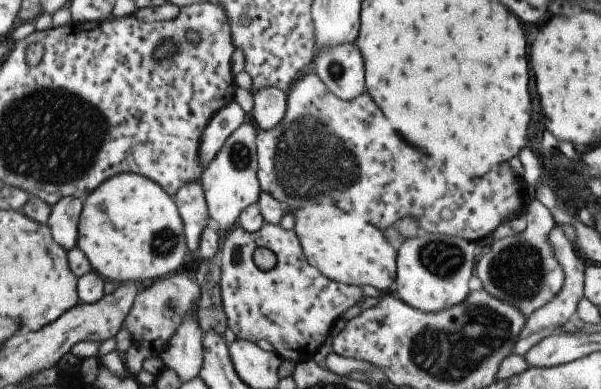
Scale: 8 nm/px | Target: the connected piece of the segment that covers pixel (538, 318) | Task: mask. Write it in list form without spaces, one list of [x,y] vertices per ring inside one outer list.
[[[554,224],[552,229],[546,234],[546,241],[549,248],[552,250],[553,256],[556,258],[558,265],[563,273],[563,285],[560,291],[542,307],[535,309],[530,315],[525,317],[524,325],[516,336],[511,353],[517,356],[524,355],[525,351],[538,343],[541,339],[548,336],[554,336],[560,332],[562,326],[568,322],[568,317],[572,317],[575,312],[578,300],[583,297],[583,269],[585,268],[585,261],[580,258],[571,242],[564,236],[558,224]]]

